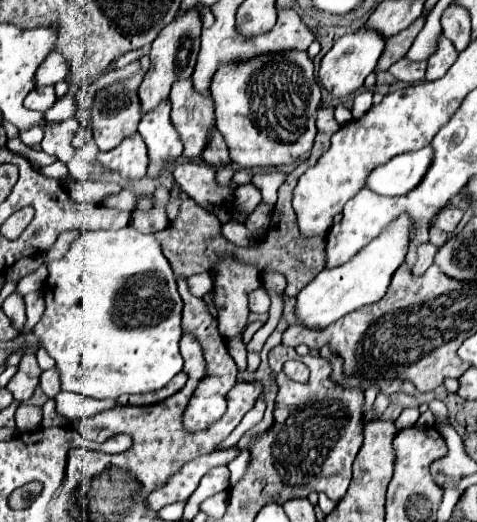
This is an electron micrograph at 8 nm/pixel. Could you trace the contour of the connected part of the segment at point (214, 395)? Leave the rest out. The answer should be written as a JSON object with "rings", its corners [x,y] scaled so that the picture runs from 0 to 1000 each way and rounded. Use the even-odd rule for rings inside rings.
{"rings":[[[371,531],[371,542],[375,542],[375,561],[379,561],[384,577],[388,577],[384,634],[392,642],[405,642],[417,653],[417,661],[426,669],[426,680],[430,680],[430,695],[434,695],[430,722],[417,730],[405,761],[396,764],[396,776],[392,776],[388,791],[384,791],[384,814],[388,814],[388,822],[396,830],[417,830],[417,826],[438,822],[447,810],[455,810],[472,795],[472,787],[476,787],[476,753],[497,734],[497,703],[493,703],[488,684],[476,672],[472,646],[463,646],[463,638],[459,638],[455,611],[438,600],[438,584],[426,573],[400,565],[388,531]]]}

